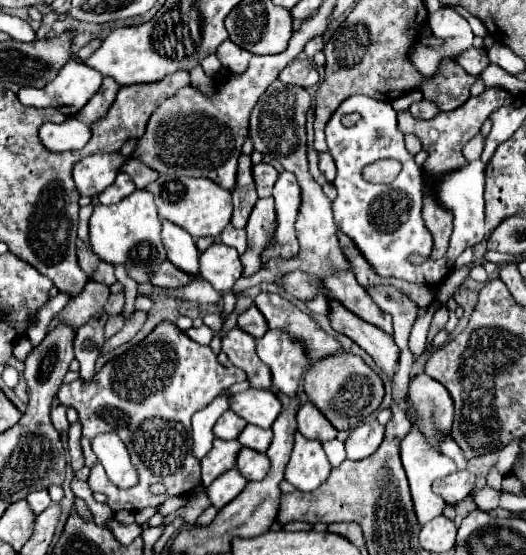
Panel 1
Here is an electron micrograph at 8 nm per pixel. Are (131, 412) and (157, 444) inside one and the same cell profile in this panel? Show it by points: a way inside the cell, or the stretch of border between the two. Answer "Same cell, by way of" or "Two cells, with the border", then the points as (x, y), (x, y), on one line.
Same cell, by way of (138, 434)

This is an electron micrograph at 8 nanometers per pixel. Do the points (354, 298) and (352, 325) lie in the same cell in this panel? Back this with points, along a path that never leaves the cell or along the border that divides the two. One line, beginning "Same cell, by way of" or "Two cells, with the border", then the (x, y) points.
Two cells, with the border (327, 298), (338, 300), (339, 303), (343, 304), (343, 307), (348, 308), (350, 312), (359, 316), (362, 320), (393, 335)

